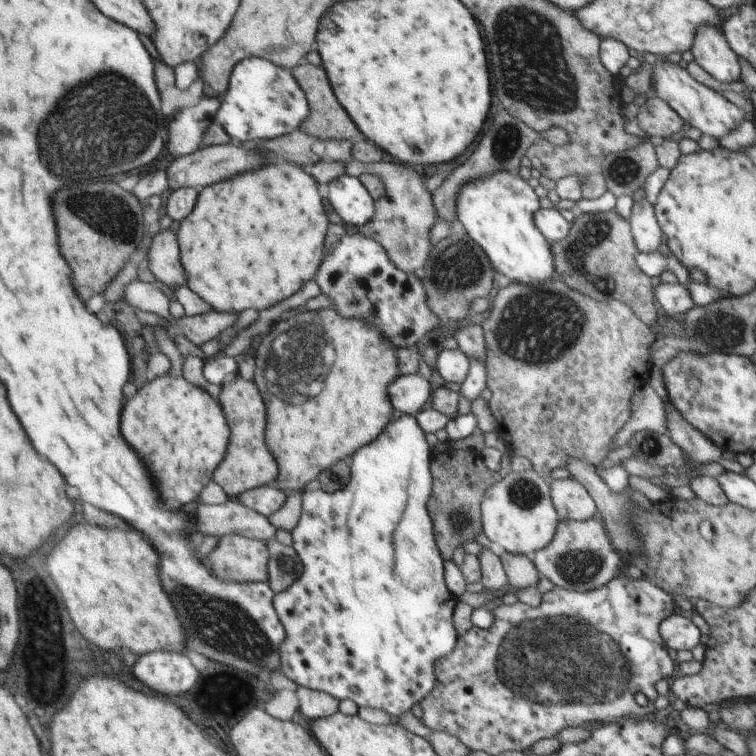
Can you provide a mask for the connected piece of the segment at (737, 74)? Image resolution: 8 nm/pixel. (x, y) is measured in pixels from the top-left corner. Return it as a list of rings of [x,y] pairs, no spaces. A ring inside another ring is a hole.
[[[704,24],[698,28],[691,48],[694,61],[722,82],[741,80],[741,64],[739,56],[730,48],[721,28]]]

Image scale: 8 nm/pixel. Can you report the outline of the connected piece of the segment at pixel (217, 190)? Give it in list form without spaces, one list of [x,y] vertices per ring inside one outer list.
[[[280,160],[272,164],[265,164],[266,168],[260,168],[256,172],[246,172],[242,176],[232,176],[232,180],[224,180],[222,182],[205,186],[198,192],[196,204],[192,212],[184,220],[180,221],[180,227],[177,232],[177,241],[179,246],[180,262],[186,272],[188,278],[188,288],[192,292],[196,292],[212,310],[215,312],[242,312],[242,310],[262,310],[270,308],[286,298],[290,298],[294,292],[298,292],[302,288],[304,282],[308,282],[310,278],[315,278],[314,274],[318,272],[320,262],[324,260],[324,240],[330,225],[328,216],[326,216],[327,205],[320,200],[318,193],[318,184],[312,174],[306,172],[306,168],[296,166],[291,162]]]

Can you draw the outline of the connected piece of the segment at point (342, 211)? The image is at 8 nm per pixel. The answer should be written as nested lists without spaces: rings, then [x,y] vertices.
[[[342,175],[328,184],[329,208],[337,212],[346,224],[360,227],[374,216],[373,196],[358,177]]]

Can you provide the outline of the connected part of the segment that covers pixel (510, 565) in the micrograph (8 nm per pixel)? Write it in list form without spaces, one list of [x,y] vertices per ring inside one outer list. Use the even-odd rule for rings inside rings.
[[[501,550],[499,557],[510,586],[517,589],[537,586],[540,575],[527,555],[510,554],[510,552]]]

